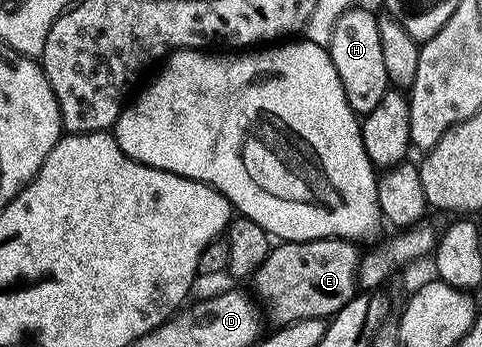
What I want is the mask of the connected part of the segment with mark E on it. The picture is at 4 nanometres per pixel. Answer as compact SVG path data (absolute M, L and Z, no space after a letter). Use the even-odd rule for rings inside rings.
M342 237L274 244L269 257L263 259L252 275L252 292L277 327L290 325L299 319L332 318L359 292L357 265L362 254L357 249L354 242L344 241Z

